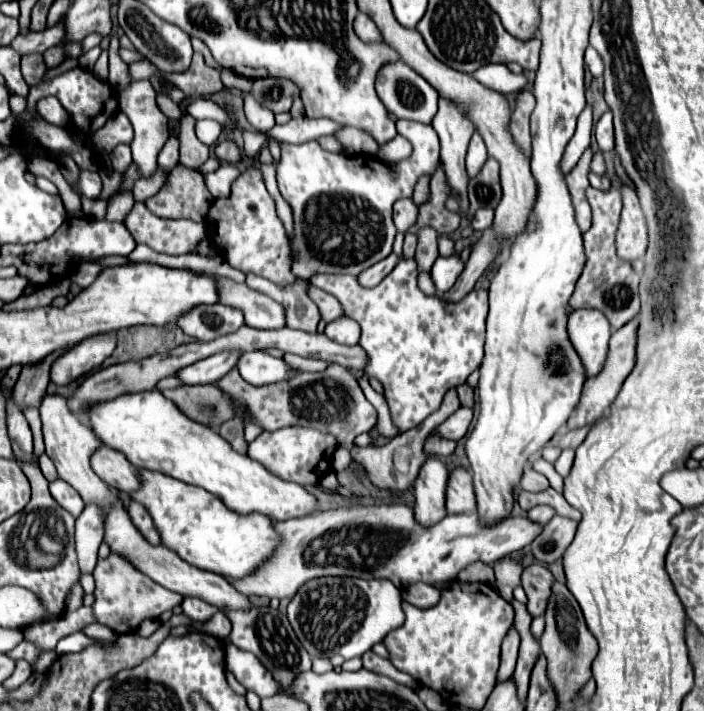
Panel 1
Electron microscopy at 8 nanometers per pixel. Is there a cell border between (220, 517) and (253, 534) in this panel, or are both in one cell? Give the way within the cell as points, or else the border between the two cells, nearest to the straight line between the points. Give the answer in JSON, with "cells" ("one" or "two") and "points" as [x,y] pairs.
{"cells":"one","points":[[236,533]]}

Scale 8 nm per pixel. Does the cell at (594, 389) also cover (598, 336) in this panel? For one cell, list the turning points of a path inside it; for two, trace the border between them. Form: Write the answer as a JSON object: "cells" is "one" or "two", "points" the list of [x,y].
{"cells":"two","points":[[588,379],[596,378],[603,371],[603,368],[607,363],[610,339],[611,336],[614,334],[614,331]]}

